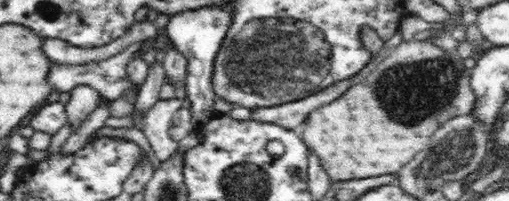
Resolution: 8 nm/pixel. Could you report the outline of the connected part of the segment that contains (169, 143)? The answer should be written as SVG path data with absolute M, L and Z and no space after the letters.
M183 99L159 100L145 114L143 133L149 140L155 156L160 161L169 160L175 154L178 142L168 133L172 116L181 108Z

